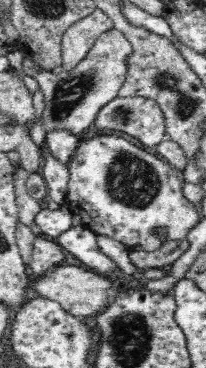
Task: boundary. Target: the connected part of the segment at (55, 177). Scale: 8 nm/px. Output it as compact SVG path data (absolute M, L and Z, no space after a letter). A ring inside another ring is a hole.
M46 143L41 147L41 157L44 160L42 176L47 183L47 193L52 206L67 205L67 185L69 182L68 164L62 164L52 156Z

